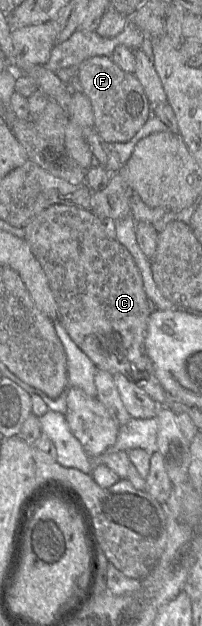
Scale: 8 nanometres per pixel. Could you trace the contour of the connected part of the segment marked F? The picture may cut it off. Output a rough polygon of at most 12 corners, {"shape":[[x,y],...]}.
{"shape":[[111,57],[78,65],[94,130],[130,140],[151,115],[134,73]]}

